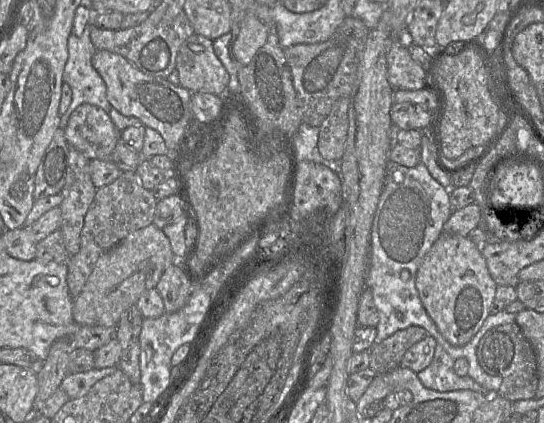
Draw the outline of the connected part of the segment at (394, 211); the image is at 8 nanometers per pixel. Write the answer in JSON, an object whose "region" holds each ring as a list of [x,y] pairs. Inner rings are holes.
{"region":[[[388,161],[385,184],[371,227],[371,250],[366,278],[366,288],[372,291],[373,302],[379,315],[373,345],[380,343],[396,331],[409,326],[420,326],[454,360],[463,357],[468,361],[468,376],[480,384],[487,394],[497,394],[502,378],[483,371],[478,363],[476,350],[488,330],[498,325],[515,322],[516,314],[504,310],[495,315],[490,313],[472,339],[465,345],[456,347],[444,339],[427,314],[415,285],[421,260],[443,232],[443,226],[452,213],[449,199],[450,189],[445,189],[432,178],[421,162],[413,168],[407,168]]]}

